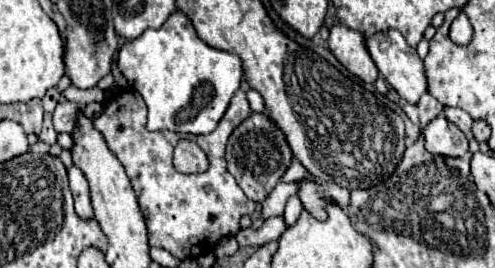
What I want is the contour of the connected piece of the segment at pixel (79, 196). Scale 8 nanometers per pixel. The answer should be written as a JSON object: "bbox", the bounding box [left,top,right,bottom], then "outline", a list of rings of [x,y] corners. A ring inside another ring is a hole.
{"bbox":[68,165,94,219],"outline":[[[72,165],[68,169],[68,177],[70,177],[70,189],[74,195],[74,203],[76,203],[76,213],[86,219],[92,217],[94,211],[90,205],[90,185],[88,185],[84,173],[76,165]]]}

